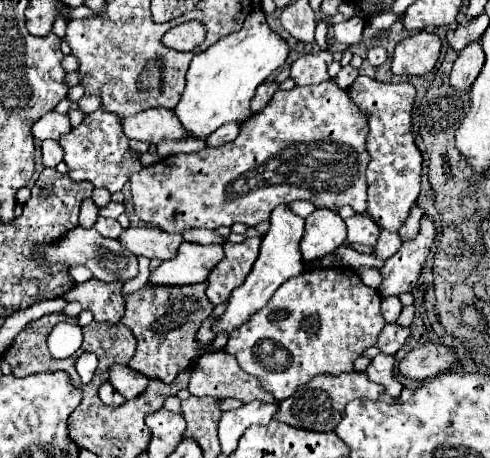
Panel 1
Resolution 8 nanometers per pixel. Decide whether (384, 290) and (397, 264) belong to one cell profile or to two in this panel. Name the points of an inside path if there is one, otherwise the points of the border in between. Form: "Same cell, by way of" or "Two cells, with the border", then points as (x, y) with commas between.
Same cell, by way of (388, 290)

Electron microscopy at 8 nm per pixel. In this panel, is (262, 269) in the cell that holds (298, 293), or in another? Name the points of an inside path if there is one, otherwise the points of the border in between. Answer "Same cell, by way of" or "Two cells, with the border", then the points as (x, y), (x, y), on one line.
Two cells, with the border (266, 305), (268, 299), (271, 299), (273, 292), (276, 292), (281, 284), (301, 275), (304, 269)

